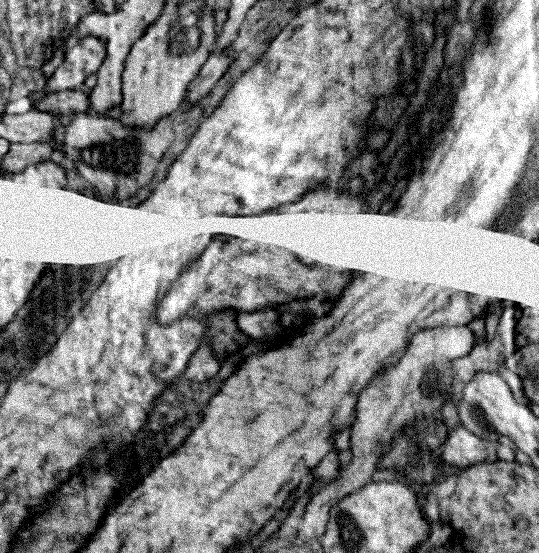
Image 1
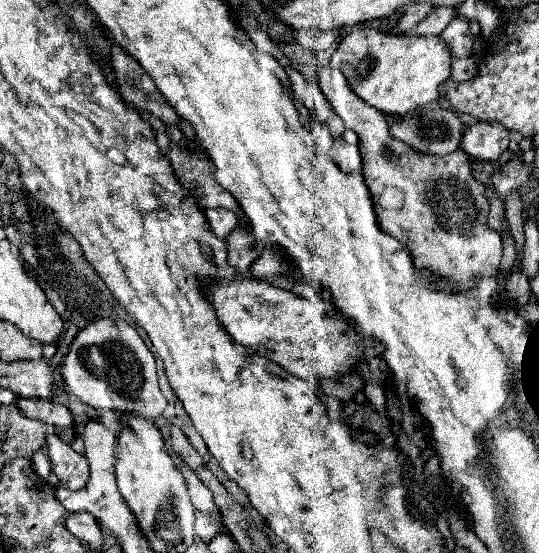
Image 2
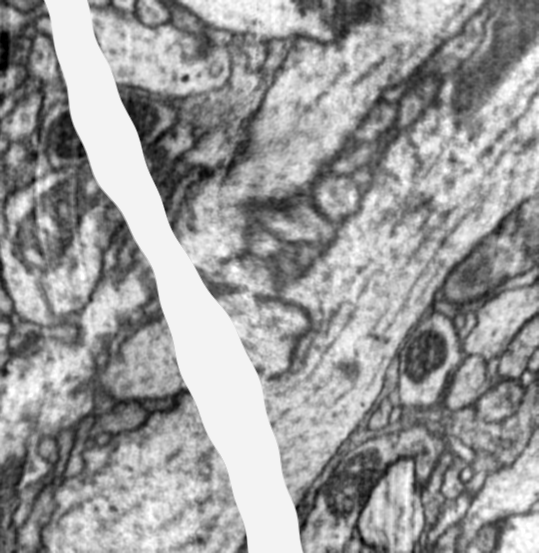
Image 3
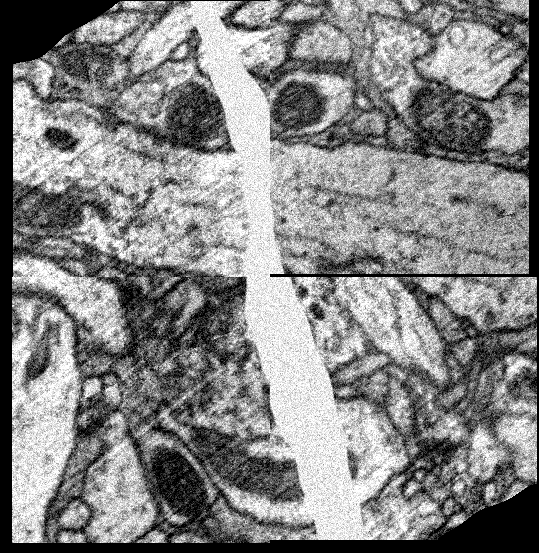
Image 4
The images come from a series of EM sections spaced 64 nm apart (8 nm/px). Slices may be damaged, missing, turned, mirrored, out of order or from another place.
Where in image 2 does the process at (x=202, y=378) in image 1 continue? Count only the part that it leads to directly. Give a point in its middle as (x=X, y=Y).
(x=222, y=221)

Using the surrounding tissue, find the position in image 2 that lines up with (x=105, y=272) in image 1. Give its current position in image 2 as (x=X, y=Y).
(x=115, y=301)

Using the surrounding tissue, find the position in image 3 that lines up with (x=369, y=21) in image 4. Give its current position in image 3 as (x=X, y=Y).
(x=454, y=439)

